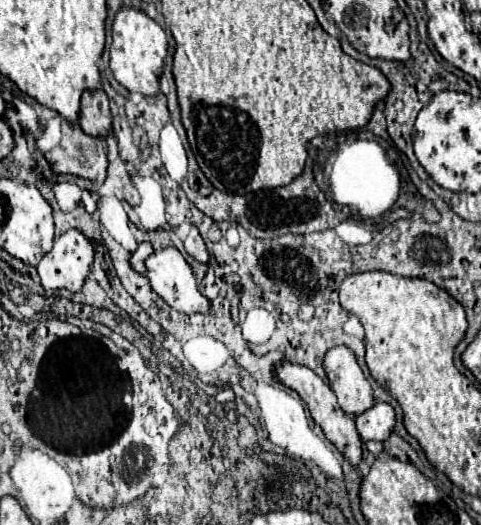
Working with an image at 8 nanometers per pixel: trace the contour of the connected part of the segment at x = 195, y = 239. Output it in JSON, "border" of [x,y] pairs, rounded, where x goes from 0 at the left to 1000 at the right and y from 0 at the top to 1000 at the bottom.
{"border":[[[397,432],[393,448],[389,448],[389,455],[380,463],[385,463],[389,482],[401,486],[410,497],[418,497],[418,501],[430,501],[435,497],[435,478],[430,478],[430,470],[426,470],[426,463],[422,463],[410,432]]]}

